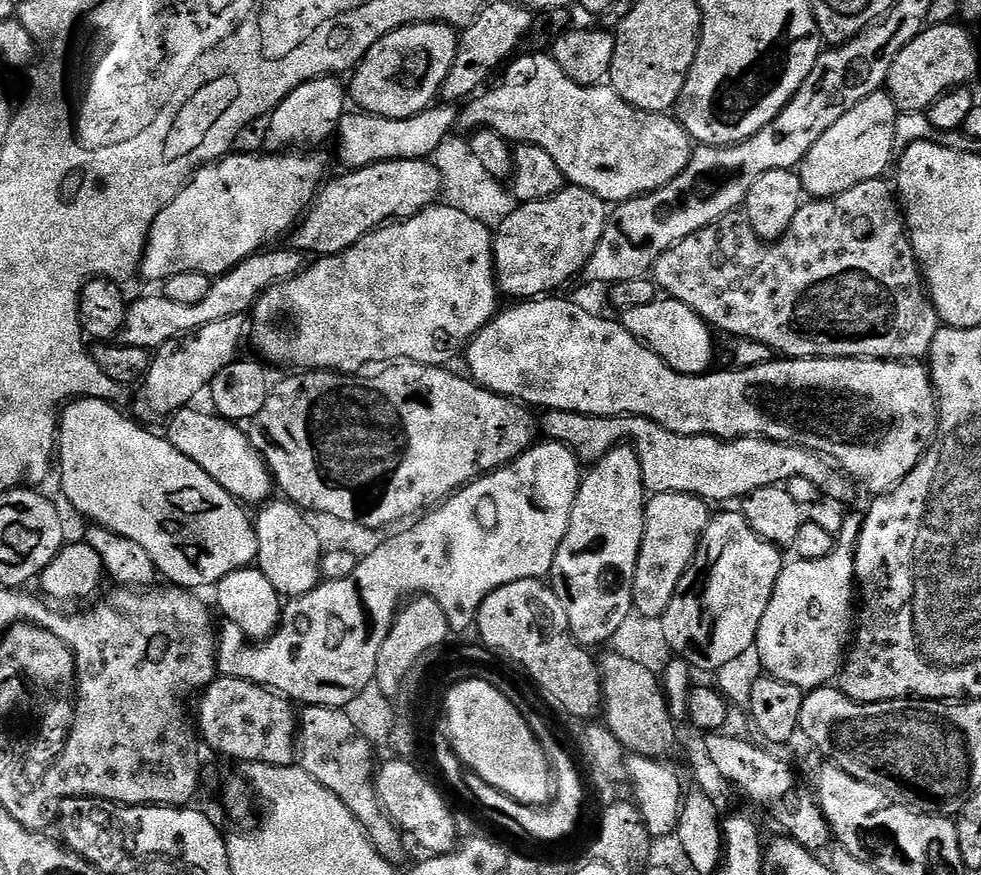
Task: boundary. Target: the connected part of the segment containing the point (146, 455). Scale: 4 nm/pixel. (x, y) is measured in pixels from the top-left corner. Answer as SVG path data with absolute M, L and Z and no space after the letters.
M87 398L73 399L61 411L58 421L58 476L60 472L60 488L64 491L65 498L72 503L73 510L81 512L86 519L92 520L88 522L91 522L93 525L109 528L110 530L114 530L114 534L122 534L122 538L130 538L130 542L138 542L138 546L142 546L142 550L146 550L146 554L150 554L157 573L163 579L165 576L168 579L165 581L177 588L187 588L189 590L201 590L200 588L211 589L222 578L234 574L234 570L255 565L257 563L256 555L258 554L256 525L253 517L251 515L247 516L243 512L245 509L242 507L241 501L237 500L235 496L230 495L222 486L218 486L218 482L214 482L214 478L203 474L184 476L186 461L183 456L177 453L176 447L170 442L152 444L151 434L146 429L139 428L135 424L137 421L131 415L129 415L130 417L123 416L120 412L123 411L117 405L107 400L89 400Z

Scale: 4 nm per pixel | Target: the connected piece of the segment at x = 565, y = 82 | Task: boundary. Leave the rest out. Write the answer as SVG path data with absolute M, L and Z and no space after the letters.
M524 54L521 60L515 60L507 65L508 73L497 88L489 87L467 105L469 108L465 112L459 113L458 124L461 129L488 129L517 145L538 146L546 150L554 162L558 162L558 170L562 170L569 185L585 188L605 202L614 202L616 206L674 182L674 178L686 170L692 157L694 141L675 115L638 110L627 104L611 86L582 86L566 78L566 74L558 70L558 62L554 62L551 55Z

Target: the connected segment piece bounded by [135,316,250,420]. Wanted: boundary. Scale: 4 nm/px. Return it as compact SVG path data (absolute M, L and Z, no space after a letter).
M244 316L218 318L218 322L206 322L206 326L187 332L185 336L166 342L155 353L147 376L139 385L140 397L136 400L137 417L153 416L160 420L171 418L193 403L195 396L205 395L212 380L226 366L241 359L240 347L250 336L250 324Z

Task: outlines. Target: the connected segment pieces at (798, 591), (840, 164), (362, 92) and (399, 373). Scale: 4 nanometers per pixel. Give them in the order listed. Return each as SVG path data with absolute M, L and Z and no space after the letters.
M837 543L826 558L785 563L756 635L754 652L760 655L761 669L805 690L835 681L854 632L852 600L854 604L857 592L855 543Z
M884 90L862 98L862 102L854 106L854 110L846 110L846 114L842 114L842 118L838 118L838 122L834 122L834 126L830 126L830 130L826 130L826 134L822 134L822 138L818 138L814 146L810 146L806 158L800 164L798 171L805 193L812 198L837 196L846 190L854 190L854 186L862 182L881 179L885 175L884 171L888 167L888 171L893 167L894 157L898 152L896 147L897 115L896 103Z
M408 24L386 34L370 46L351 73L350 96L356 99L355 107L382 118L410 118L433 107L459 49L460 36L450 24Z
M392 362L387 366L381 367L377 376L364 376L368 374L341 374L338 372L326 372L323 370L304 370L299 374L288 374L288 377L281 382L280 385L273 387L268 393L266 398L266 406L262 406L262 410L258 410L258 414L250 422L250 439L252 444L258 451L260 451L260 457L268 463L268 470L272 473L272 478L277 489L280 488L285 497L291 503L295 504L297 508L301 510L307 510L309 513L321 512L324 516L333 516L336 520L341 520L344 524L357 524L360 528L388 528L391 524L396 524L399 520L404 520L407 516L415 517L417 514L423 513L425 510L431 509L433 506L439 505L441 502L448 499L453 492L459 492L461 488L466 484L472 483L473 480L479 480L481 476L487 476L489 472L496 471L497 468L502 468L506 464L511 464L513 460L516 460L523 454L527 448L531 448L533 444L538 440L538 420L534 415L531 407L525 406L509 397L500 396L496 392L490 392L487 388L480 387L479 384L473 382L471 379L465 378L463 380L460 376L455 376L452 372L447 372L447 367L437 366L435 364L413 364L411 362Z

